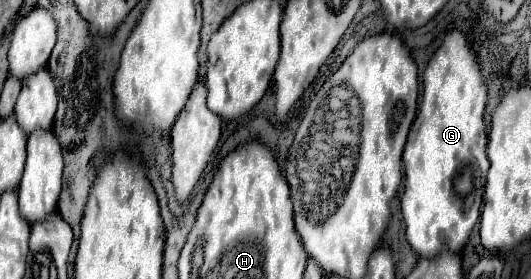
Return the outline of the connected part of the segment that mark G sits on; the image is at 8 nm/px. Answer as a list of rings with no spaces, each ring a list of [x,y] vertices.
[[[451,30],[445,34],[439,50],[431,56],[423,72],[423,100],[417,118],[409,130],[409,138],[403,152],[405,192],[401,196],[401,214],[405,220],[405,236],[411,248],[423,258],[437,256],[443,246],[447,246],[453,252],[461,252],[479,218],[483,182],[489,170],[489,162],[485,156],[485,144],[487,144],[487,128],[483,122],[485,106],[487,106],[487,86],[483,82],[477,58],[471,52],[465,36],[459,30]]]

